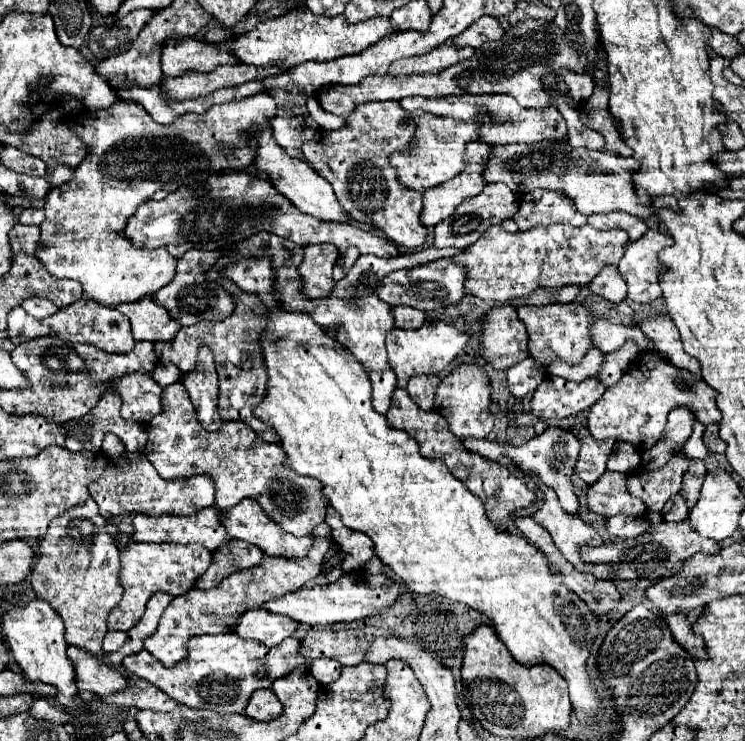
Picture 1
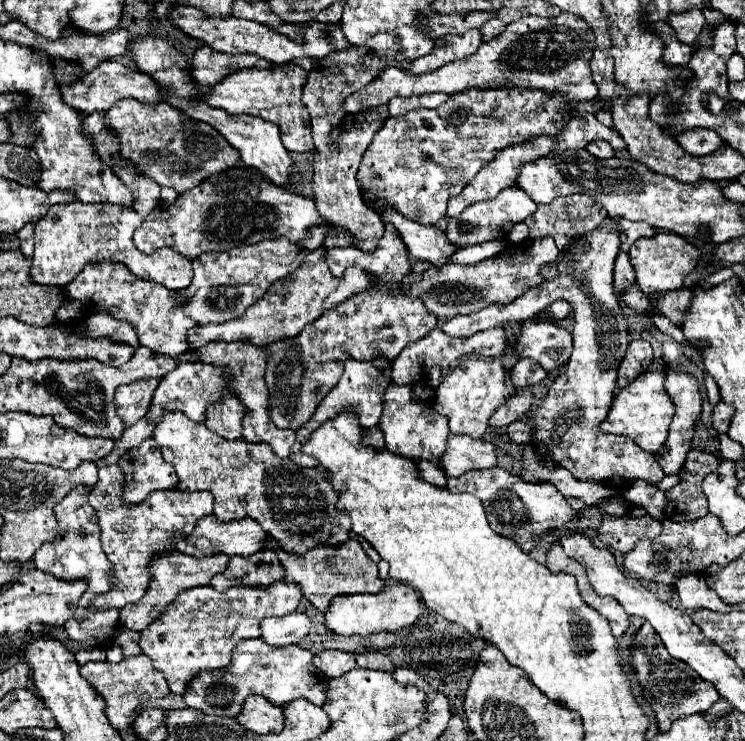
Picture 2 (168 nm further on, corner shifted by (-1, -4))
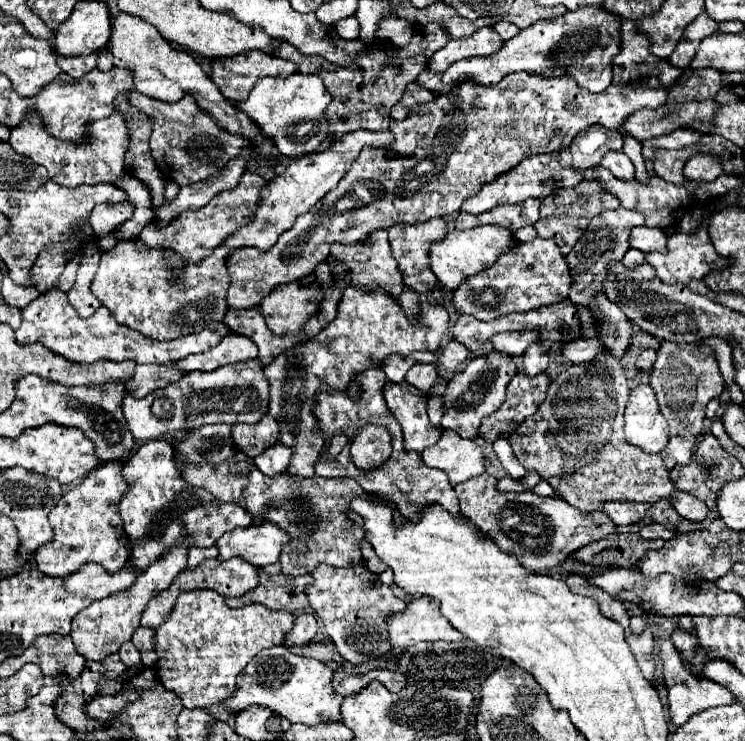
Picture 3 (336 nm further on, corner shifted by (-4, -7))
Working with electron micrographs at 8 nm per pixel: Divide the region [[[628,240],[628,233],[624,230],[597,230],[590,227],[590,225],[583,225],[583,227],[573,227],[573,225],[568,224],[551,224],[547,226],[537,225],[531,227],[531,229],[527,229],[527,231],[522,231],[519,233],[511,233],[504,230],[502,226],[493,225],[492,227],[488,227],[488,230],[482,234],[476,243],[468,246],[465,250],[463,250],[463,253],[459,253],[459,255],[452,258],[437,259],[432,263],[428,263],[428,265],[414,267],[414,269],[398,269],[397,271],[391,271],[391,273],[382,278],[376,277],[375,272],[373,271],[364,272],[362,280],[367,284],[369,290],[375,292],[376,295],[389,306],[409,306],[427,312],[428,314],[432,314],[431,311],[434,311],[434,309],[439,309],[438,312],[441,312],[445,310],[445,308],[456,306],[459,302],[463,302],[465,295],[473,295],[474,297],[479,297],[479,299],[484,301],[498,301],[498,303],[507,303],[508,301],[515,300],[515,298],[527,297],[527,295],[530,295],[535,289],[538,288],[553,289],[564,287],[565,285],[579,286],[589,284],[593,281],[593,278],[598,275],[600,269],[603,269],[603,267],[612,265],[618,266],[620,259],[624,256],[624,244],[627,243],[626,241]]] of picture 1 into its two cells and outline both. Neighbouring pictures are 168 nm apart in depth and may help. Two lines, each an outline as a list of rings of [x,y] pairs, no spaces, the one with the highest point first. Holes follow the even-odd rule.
[[[493,225],[476,243],[451,260],[465,267],[467,280],[464,288],[467,295],[484,301],[507,303],[515,298],[527,297],[538,288],[589,284],[603,267],[618,266],[628,240],[628,233],[624,230],[597,230],[590,225],[537,225],[519,233]]]
[[[451,258],[437,259],[428,265],[414,267],[414,269],[398,269],[391,271],[388,275],[378,278],[375,272],[364,272],[363,282],[369,290],[376,293],[384,303],[389,306],[409,306],[432,314],[431,311],[439,309],[438,312],[456,306],[463,302],[466,292],[464,282],[467,280],[467,272],[464,265],[457,265]]]

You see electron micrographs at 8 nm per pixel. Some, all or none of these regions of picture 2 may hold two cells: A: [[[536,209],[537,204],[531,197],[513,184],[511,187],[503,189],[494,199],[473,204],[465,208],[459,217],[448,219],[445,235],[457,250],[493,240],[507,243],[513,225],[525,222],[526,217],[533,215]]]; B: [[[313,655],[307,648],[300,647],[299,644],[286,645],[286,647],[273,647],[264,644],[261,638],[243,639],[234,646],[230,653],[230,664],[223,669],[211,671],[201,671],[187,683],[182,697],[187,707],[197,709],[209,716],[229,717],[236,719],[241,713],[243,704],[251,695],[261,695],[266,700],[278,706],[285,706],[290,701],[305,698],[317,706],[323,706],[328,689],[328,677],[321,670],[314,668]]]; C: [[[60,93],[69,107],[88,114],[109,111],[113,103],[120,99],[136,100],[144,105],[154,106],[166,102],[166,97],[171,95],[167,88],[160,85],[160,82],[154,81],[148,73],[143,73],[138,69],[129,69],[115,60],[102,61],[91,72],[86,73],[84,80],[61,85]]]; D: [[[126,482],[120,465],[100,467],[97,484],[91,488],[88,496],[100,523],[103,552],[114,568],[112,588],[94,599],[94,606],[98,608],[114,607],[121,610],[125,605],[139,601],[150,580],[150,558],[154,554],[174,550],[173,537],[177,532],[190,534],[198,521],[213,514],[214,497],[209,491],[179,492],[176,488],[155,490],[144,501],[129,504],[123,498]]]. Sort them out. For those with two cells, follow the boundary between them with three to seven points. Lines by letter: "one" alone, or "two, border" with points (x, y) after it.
A: one
B: one
C: one
D: one

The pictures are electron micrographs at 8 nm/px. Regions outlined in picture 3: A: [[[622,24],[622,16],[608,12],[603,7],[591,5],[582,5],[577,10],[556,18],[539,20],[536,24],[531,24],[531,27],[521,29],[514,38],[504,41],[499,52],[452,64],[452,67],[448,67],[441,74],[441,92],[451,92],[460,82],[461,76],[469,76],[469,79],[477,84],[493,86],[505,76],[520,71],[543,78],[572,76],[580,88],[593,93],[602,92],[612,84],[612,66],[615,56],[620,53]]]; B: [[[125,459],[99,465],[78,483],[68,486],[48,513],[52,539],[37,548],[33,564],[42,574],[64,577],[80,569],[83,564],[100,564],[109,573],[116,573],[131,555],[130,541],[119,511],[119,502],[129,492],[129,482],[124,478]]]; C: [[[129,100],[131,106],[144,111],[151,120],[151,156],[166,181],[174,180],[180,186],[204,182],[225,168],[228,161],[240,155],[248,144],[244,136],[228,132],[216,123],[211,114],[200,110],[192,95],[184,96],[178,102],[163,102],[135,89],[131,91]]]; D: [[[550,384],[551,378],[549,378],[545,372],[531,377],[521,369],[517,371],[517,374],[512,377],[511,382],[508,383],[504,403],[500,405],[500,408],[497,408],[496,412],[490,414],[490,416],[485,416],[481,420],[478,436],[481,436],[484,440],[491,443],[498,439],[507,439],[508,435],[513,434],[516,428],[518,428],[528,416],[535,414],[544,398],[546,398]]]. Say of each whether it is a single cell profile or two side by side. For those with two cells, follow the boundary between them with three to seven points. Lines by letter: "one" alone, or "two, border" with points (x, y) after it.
A: one
B: one
C: one
D: one

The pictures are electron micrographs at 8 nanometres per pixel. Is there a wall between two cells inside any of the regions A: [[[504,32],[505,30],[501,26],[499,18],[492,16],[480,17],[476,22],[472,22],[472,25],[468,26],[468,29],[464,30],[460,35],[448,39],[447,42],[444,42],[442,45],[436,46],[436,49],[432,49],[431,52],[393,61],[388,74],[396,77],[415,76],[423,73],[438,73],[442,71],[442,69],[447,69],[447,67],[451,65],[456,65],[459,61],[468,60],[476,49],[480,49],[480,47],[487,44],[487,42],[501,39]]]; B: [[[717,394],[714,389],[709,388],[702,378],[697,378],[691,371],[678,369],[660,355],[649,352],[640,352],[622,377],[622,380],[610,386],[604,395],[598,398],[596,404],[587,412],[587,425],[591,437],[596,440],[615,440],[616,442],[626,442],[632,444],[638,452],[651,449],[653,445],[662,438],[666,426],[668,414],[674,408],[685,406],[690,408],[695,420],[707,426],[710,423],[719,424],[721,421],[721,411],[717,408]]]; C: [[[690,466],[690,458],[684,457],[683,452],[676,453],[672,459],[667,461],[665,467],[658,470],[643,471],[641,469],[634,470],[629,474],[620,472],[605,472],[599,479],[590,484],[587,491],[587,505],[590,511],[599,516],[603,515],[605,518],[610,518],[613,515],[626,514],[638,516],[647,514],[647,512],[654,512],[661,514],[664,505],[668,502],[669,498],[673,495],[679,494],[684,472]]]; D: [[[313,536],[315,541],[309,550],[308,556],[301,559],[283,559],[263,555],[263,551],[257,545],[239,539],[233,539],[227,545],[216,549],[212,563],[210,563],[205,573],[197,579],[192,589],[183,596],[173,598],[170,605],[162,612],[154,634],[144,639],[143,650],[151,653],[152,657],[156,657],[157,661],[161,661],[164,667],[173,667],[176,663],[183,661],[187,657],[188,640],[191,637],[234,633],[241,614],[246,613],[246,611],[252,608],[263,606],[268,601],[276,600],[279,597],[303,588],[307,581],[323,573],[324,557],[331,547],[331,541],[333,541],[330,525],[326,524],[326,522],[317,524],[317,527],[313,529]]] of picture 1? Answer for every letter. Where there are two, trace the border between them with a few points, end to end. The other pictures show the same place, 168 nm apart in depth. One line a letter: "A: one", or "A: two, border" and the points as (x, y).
A: two, border (453, 38), (453, 43), (457, 47), (469, 45), (474, 50)
B: one
C: two, border (627, 474), (625, 488), (643, 502), (647, 511)
D: two, border (263, 555), (257, 564), (231, 572), (211, 588), (205, 589), (193, 586)

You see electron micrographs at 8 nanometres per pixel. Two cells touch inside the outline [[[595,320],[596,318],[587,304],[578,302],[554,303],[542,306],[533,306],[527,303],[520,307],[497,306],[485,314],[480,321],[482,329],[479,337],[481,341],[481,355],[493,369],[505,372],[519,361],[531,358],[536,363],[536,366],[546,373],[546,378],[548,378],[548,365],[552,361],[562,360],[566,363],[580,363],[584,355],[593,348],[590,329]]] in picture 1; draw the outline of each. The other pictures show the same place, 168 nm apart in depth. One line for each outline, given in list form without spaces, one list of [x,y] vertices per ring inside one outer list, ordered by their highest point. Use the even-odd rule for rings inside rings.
[[[572,302],[533,306],[525,303],[523,306],[516,308],[519,321],[524,323],[529,335],[529,358],[536,363],[536,366],[541,368],[541,370],[546,373],[546,378],[549,376],[547,373],[548,365],[550,365],[552,361],[562,360],[566,363],[580,363],[584,355],[586,355],[586,353],[593,348],[590,329],[596,318],[590,311],[587,304]]]
[[[497,306],[492,308],[480,321],[481,355],[493,369],[505,371],[519,361],[529,358],[529,335],[522,321],[519,321],[515,306]]]

